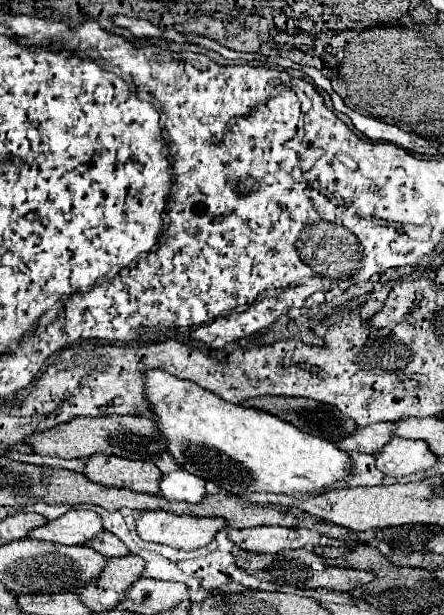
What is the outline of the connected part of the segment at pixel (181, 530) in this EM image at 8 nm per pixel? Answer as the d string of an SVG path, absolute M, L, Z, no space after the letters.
M145 510L137 514L137 534L143 540L167 544L177 550L205 548L223 528L227 528L227 522L221 518L177 516L163 510Z

